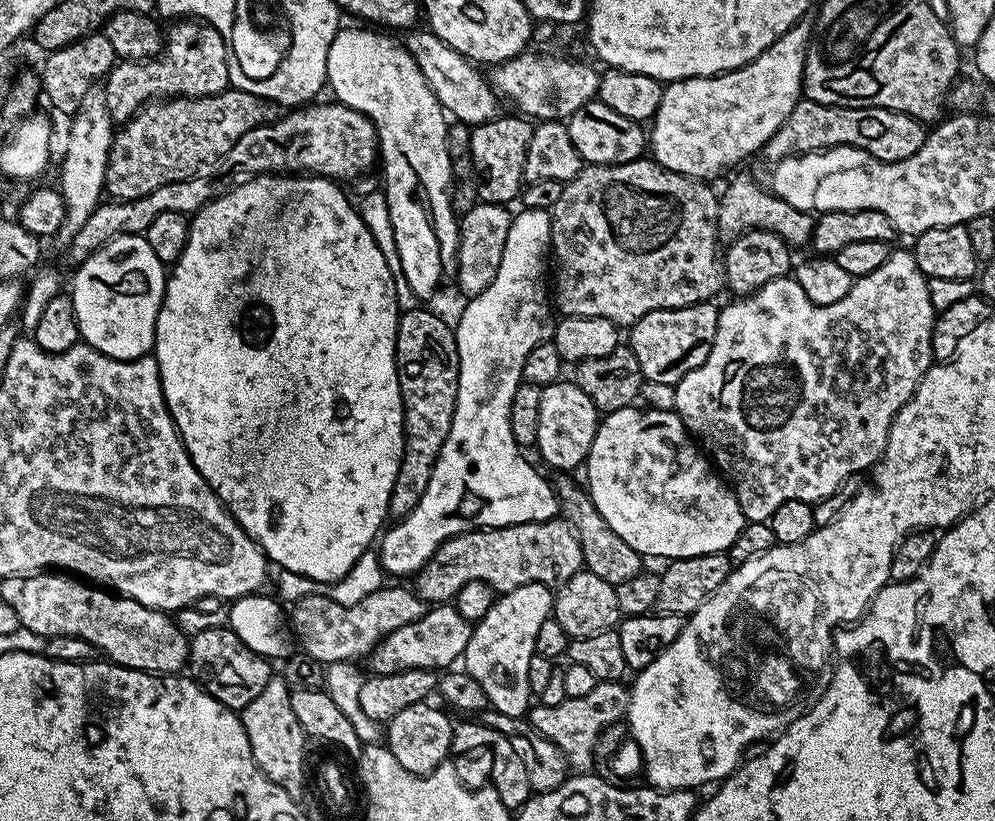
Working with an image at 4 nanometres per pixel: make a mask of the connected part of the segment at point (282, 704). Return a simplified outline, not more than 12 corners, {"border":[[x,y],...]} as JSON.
{"border":[[273,678],[239,717],[261,774],[303,801],[310,740]]}

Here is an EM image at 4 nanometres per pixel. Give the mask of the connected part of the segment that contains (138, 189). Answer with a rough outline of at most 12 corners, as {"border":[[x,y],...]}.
{"border":[[234,87],[147,103],[119,125],[103,191],[196,176],[277,119]]}

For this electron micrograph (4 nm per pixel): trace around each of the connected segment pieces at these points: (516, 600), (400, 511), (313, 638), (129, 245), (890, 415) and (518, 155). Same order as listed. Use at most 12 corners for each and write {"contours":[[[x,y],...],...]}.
{"contours":[[[518,586],[475,621],[463,671],[495,711],[533,699],[534,638],[553,589]],[[401,311],[404,453],[388,514],[422,502],[454,422],[453,325]],[[408,588],[353,604],[317,592],[292,605],[290,632],[322,665],[367,657],[421,620]],[[147,235],[119,236],[75,269],[83,343],[149,355],[166,266]],[[911,251],[720,308],[674,411],[745,521],[880,459],[934,363]],[[500,114],[472,128],[478,194],[508,206],[525,183],[534,124]]]}

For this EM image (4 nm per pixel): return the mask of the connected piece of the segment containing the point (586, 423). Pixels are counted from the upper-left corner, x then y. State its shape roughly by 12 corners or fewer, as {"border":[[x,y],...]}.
{"border":[[576,383],[540,389],[541,458],[587,461],[602,413]]}

